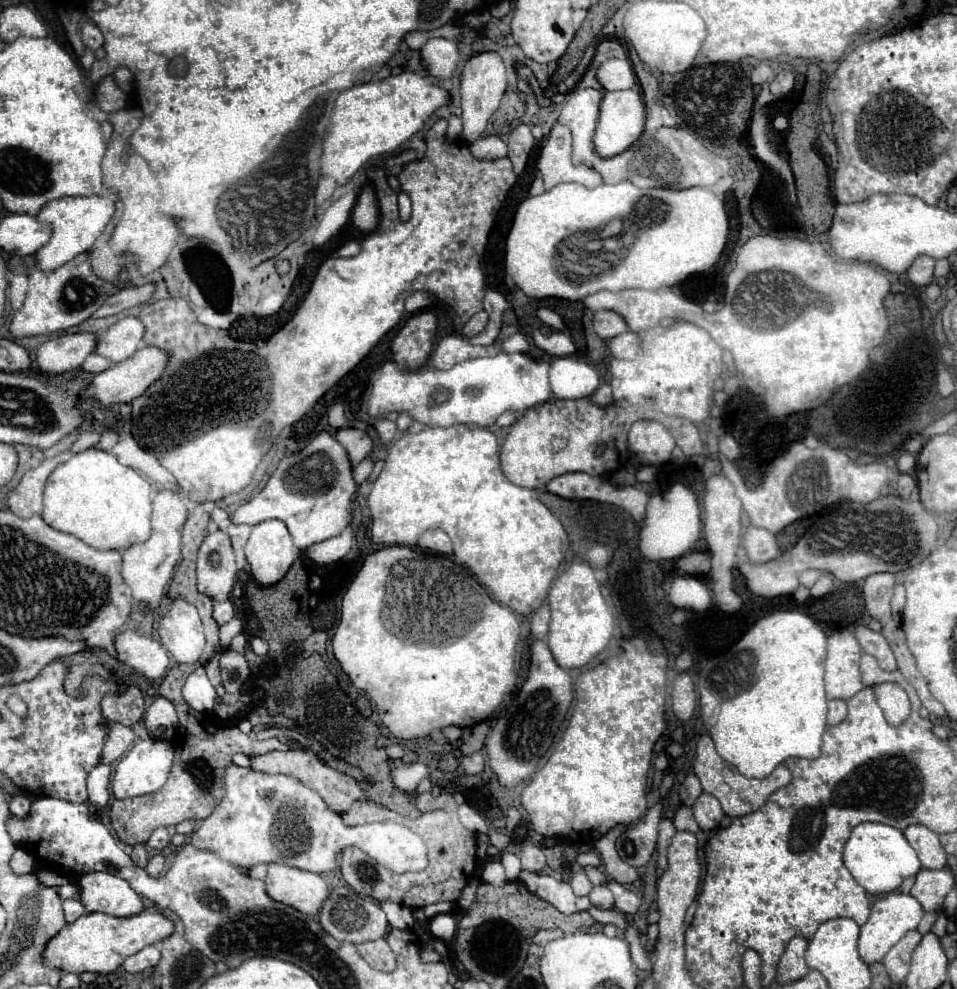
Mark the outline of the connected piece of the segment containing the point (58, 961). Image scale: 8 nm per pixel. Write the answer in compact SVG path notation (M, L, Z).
M143 909L137 915L131 917L111 917L107 913L89 913L81 915L75 923L61 929L59 935L55 935L43 953L45 965L59 967L63 971L71 973L115 973L123 961L137 951L141 951L147 945L155 945L167 937L171 937L171 931L175 931L175 923L167 919L159 911Z

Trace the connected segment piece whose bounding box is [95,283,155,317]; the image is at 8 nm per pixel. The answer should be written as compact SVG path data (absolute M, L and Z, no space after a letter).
M145 283L141 287L123 287L105 301L105 305L95 313L95 317L117 315L117 313L121 313L125 309L147 303L153 293L155 293L155 283Z

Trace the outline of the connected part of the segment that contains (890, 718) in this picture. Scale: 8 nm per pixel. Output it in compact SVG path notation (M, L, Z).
M879 683L875 685L875 697L879 707L883 709L883 715L891 727L897 727L907 719L911 713L911 703L905 693L905 689L899 683Z

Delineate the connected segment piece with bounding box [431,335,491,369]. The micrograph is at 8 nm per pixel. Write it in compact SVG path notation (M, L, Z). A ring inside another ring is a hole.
M449 335L449 337L443 337L439 341L439 345L435 347L435 351L431 355L431 363L435 369L451 369L453 365L457 365L461 361L487 357L487 355L491 355L491 347L471 345L457 335Z

